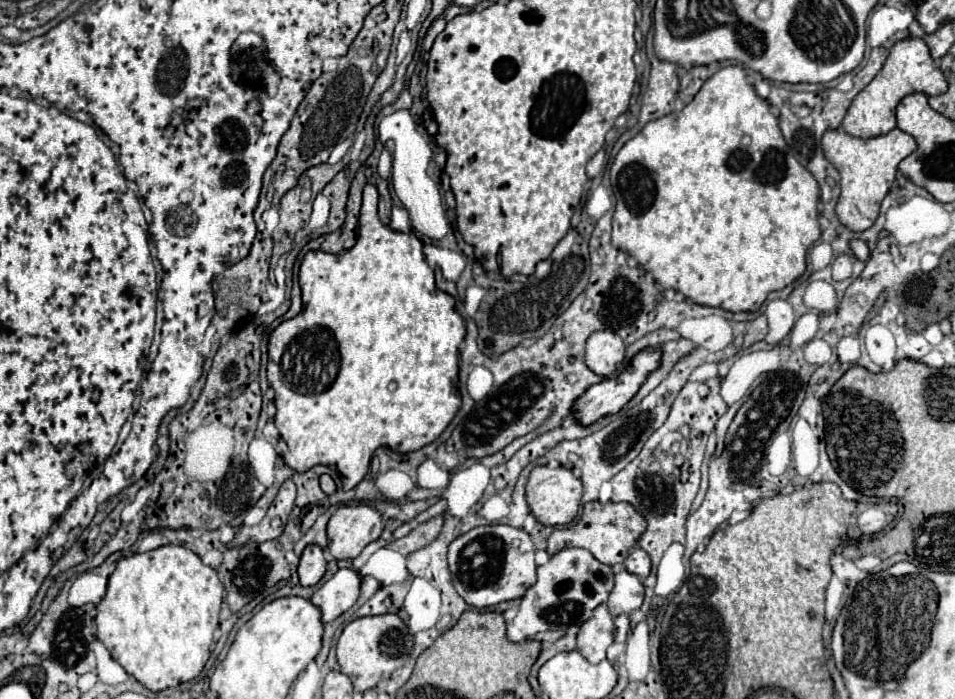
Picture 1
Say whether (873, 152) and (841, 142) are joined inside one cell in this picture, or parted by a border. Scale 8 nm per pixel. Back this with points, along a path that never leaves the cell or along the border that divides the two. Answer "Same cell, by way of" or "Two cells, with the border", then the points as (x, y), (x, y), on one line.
Same cell, by way of (858, 153)

